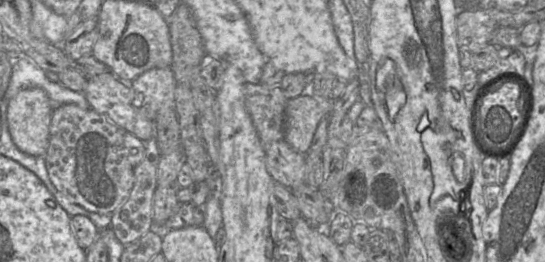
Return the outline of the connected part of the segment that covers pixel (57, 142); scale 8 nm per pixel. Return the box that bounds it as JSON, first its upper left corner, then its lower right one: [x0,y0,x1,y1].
[45,104,144,214]

